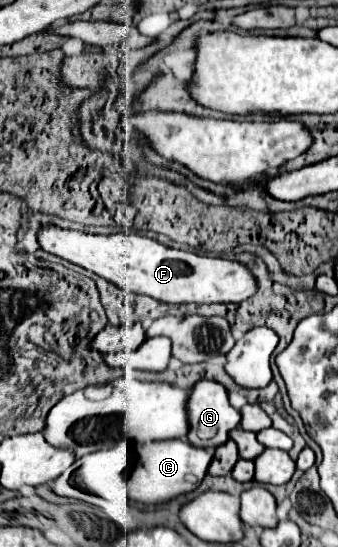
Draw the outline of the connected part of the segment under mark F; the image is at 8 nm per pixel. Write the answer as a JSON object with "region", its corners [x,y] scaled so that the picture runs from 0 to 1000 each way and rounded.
{"region":[[[127,415],[115,444],[139,463],[234,484],[370,532],[435,539],[476,554],[713,554],[760,532],[754,506],[701,477],[506,455],[405,426],[251,430],[240,422]]]}

